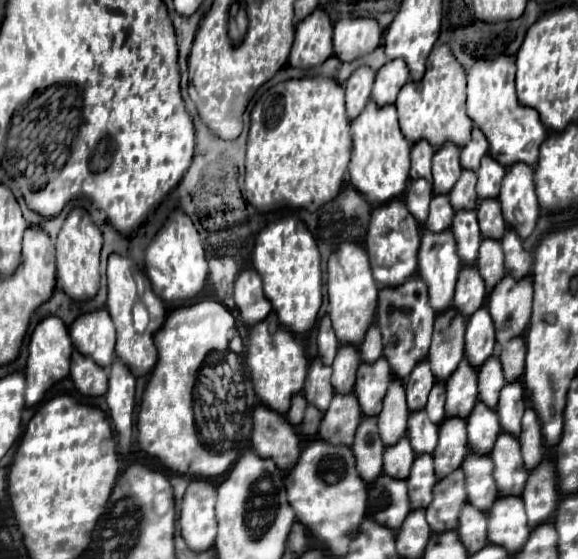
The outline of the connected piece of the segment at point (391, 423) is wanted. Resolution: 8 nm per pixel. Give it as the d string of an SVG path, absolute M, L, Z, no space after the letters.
M392 381L384 399L384 409L378 415L378 431L384 447L396 445L406 433L408 421L408 407L406 407L406 393L402 381Z

